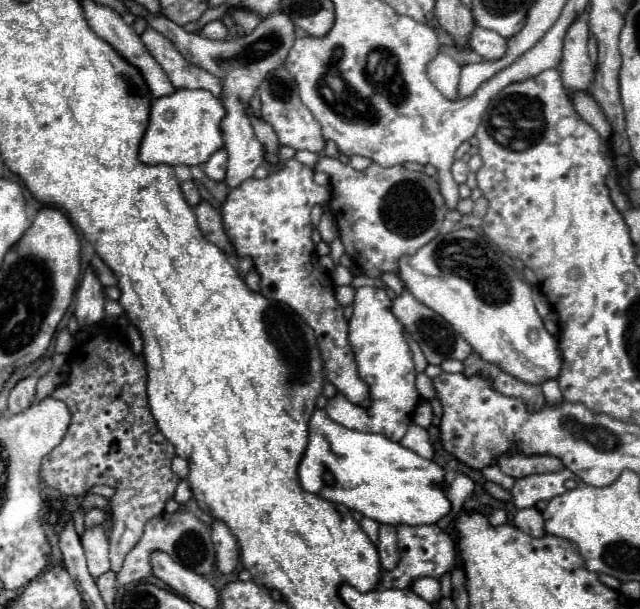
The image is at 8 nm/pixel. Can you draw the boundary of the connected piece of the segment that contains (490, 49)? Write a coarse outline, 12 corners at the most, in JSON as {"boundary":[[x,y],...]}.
{"boundary":[[474,26],[468,48],[486,60],[504,54],[506,38]]}

